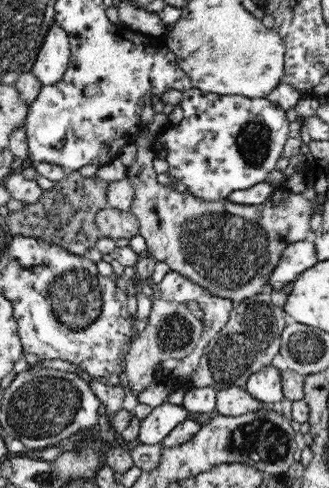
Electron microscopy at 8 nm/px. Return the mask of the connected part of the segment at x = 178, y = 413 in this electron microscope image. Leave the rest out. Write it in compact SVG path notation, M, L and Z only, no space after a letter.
M164 402L162 405L153 408L153 411L140 421L138 439L132 444L124 444L120 442L122 446L126 448L140 446L140 445L156 445L157 443L163 442L165 437L168 437L168 434L172 431L171 429L177 428L177 425L180 425L183 421L186 421L188 418L191 418L191 414L187 412L183 407L179 405L172 405L169 402Z

